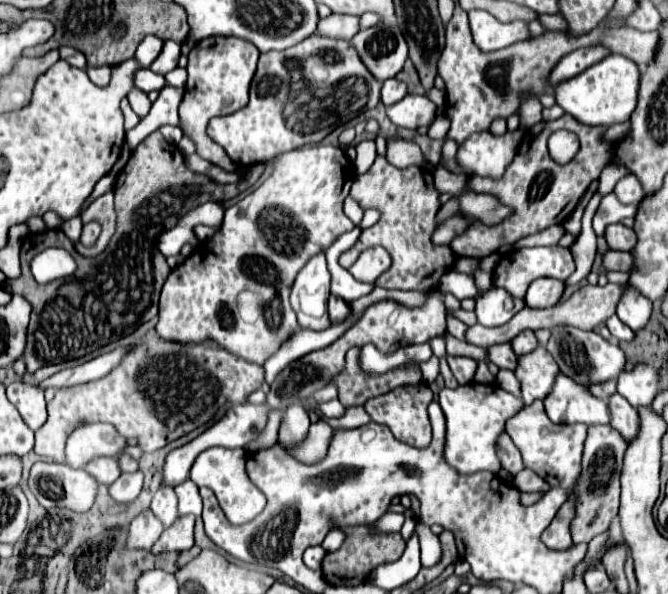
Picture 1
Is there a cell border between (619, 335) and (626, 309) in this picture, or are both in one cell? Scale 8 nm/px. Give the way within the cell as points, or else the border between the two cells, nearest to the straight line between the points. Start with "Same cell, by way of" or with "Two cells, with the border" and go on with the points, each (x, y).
Two cells, with the border (615, 314), (620, 318), (620, 321), (622, 321), (622, 323), (628, 325), (628, 327), (635, 332)

